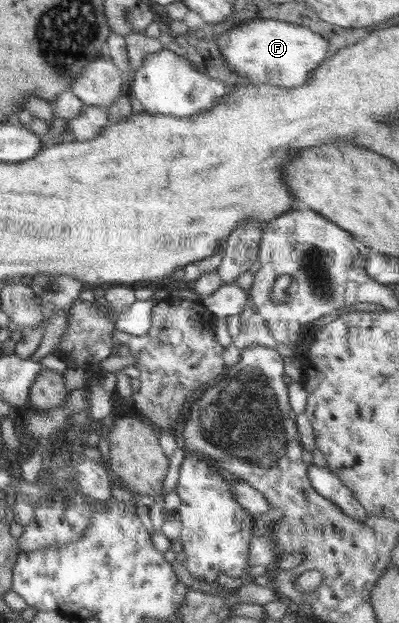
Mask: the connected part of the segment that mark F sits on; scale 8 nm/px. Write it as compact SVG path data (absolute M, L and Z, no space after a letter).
M257 19L237 24L228 33L228 44L220 48L223 61L234 72L252 82L293 88L304 84L312 70L330 58L330 45L307 26L280 20Z

